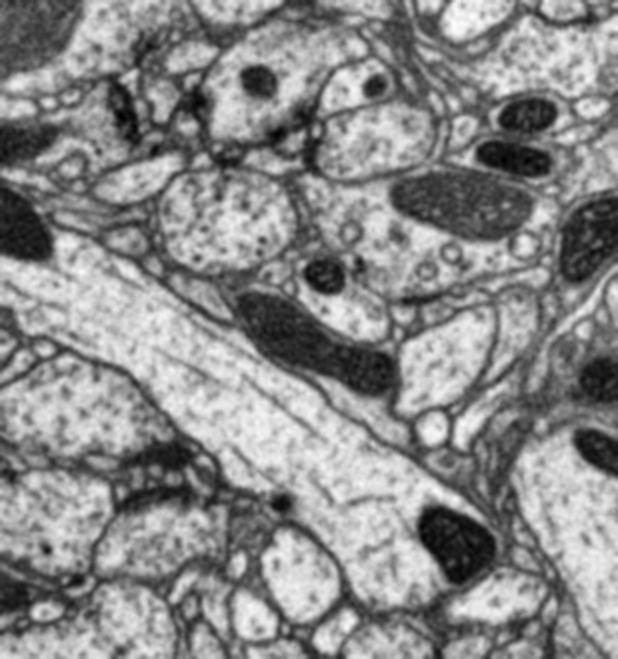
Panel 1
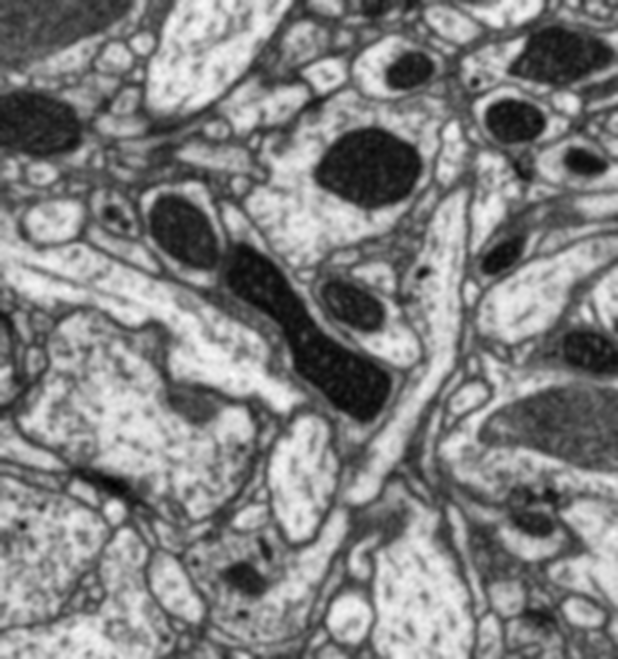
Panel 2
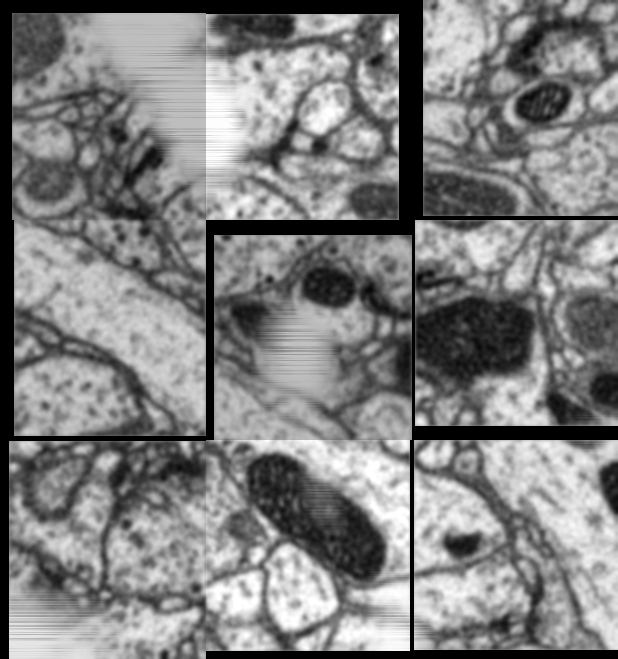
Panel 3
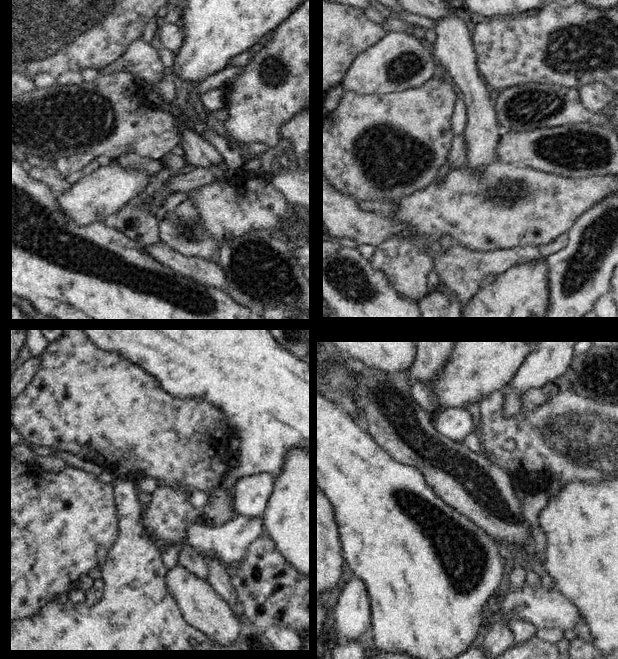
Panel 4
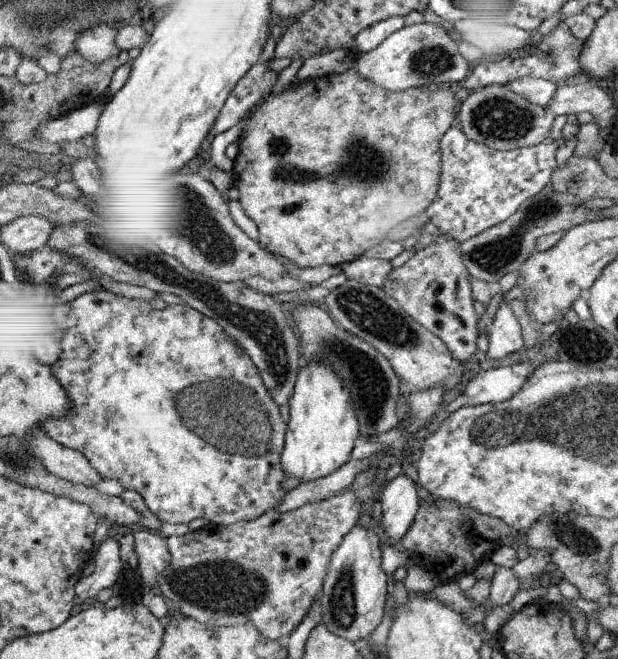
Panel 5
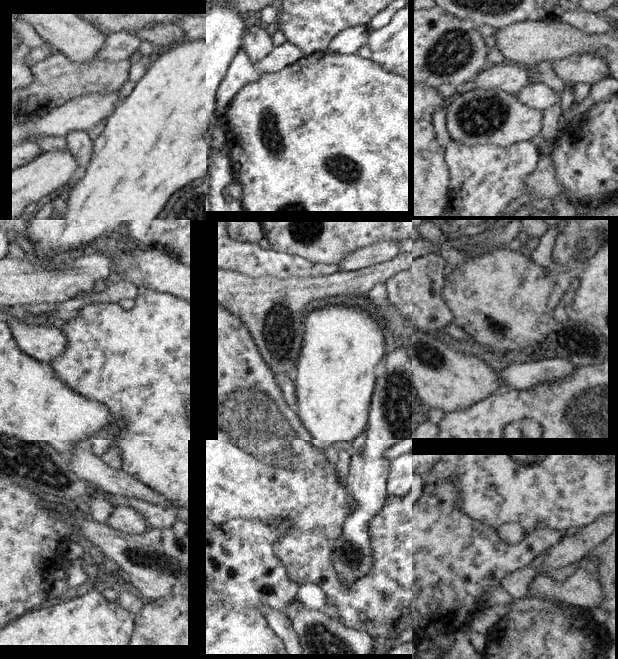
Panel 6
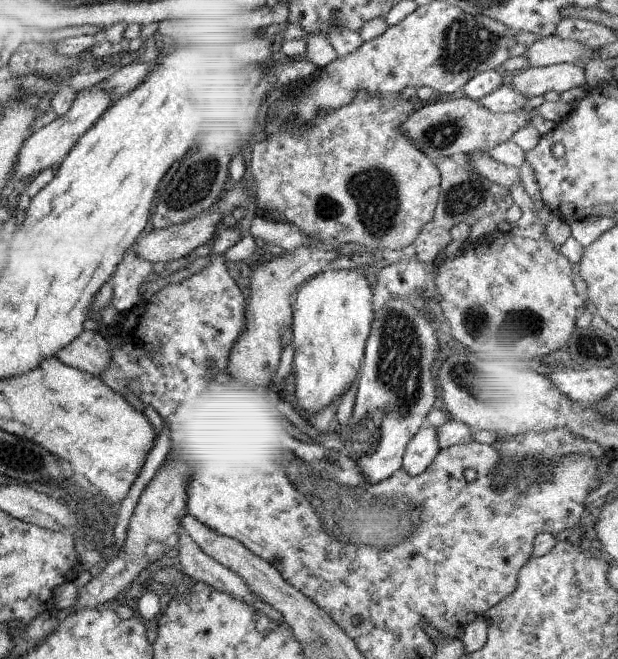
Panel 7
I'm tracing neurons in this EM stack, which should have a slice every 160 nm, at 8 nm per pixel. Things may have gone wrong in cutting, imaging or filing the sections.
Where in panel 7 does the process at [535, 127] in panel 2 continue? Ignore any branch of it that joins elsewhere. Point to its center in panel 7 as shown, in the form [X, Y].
[446, 129]

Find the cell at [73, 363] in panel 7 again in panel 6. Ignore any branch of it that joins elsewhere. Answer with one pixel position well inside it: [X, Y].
[44, 343]

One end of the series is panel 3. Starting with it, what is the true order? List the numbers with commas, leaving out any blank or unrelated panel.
3, 1, 4, 2, 5, 6, 7

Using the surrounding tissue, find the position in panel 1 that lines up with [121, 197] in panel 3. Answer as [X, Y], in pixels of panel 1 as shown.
[110, 184]

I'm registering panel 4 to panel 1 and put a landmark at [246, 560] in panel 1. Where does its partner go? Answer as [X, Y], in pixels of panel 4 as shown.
[256, 550]

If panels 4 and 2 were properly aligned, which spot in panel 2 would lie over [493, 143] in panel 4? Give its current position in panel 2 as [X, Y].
[480, 156]

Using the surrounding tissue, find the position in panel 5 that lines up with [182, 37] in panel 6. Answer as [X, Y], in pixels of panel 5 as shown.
[170, 23]

